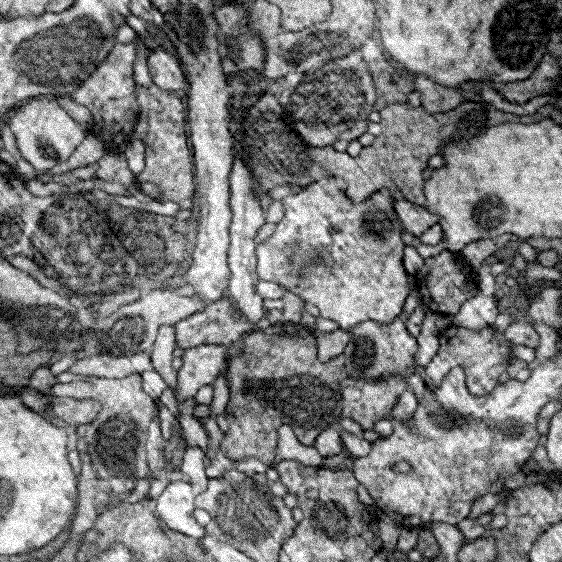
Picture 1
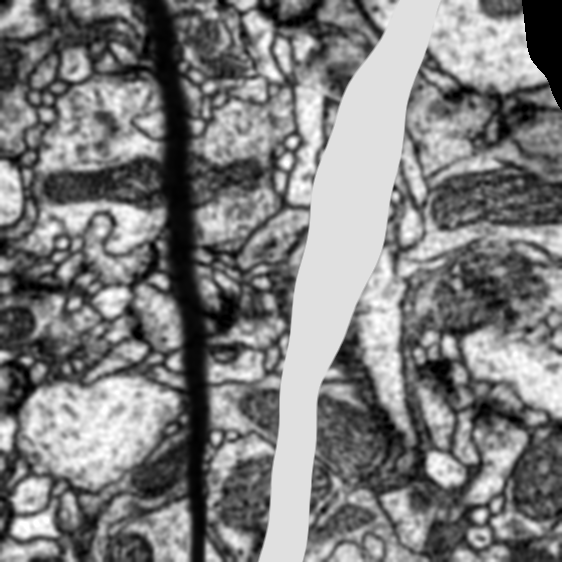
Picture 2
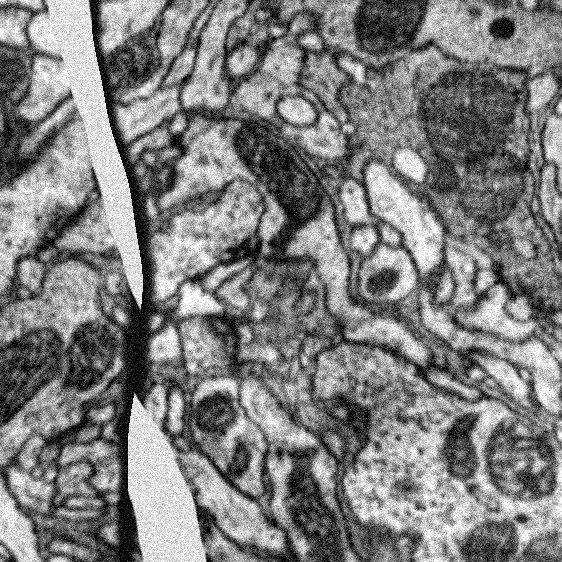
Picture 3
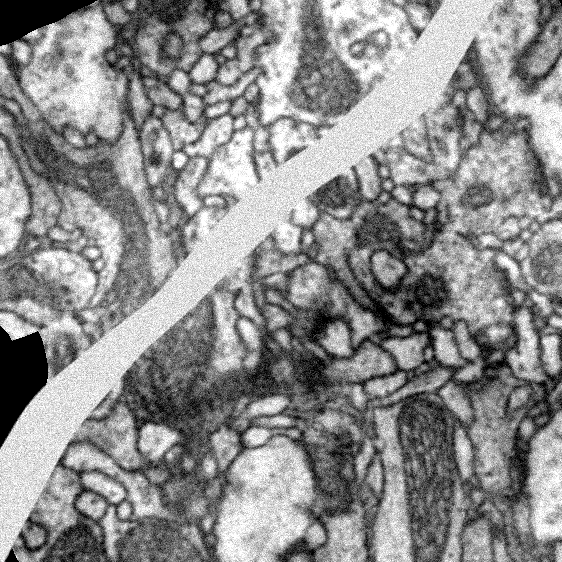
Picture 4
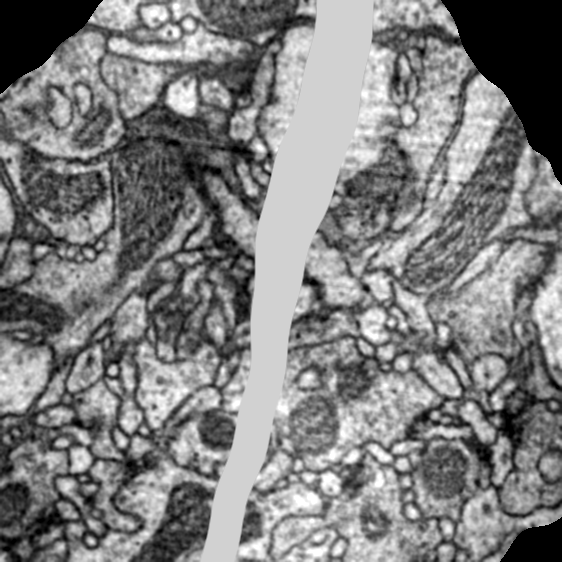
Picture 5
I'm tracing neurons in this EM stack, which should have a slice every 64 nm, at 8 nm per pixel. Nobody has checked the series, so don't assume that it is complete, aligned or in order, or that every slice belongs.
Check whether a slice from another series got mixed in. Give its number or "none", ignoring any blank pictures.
3

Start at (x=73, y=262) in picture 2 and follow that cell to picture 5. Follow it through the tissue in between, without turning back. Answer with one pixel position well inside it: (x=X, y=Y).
(x=64, y=511)

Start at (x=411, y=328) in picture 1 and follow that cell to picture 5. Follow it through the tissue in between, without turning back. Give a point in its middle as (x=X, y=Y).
(x=138, y=448)

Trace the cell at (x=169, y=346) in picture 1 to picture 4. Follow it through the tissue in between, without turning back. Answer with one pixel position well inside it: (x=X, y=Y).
(x=382, y=386)

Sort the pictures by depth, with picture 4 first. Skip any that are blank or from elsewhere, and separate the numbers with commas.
4, 5, 2, 1

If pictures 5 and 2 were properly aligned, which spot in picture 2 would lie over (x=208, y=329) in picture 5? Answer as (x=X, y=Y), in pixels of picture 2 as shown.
(x=228, y=295)

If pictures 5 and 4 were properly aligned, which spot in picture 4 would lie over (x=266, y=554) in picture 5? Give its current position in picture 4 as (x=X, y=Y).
(x=372, y=72)

